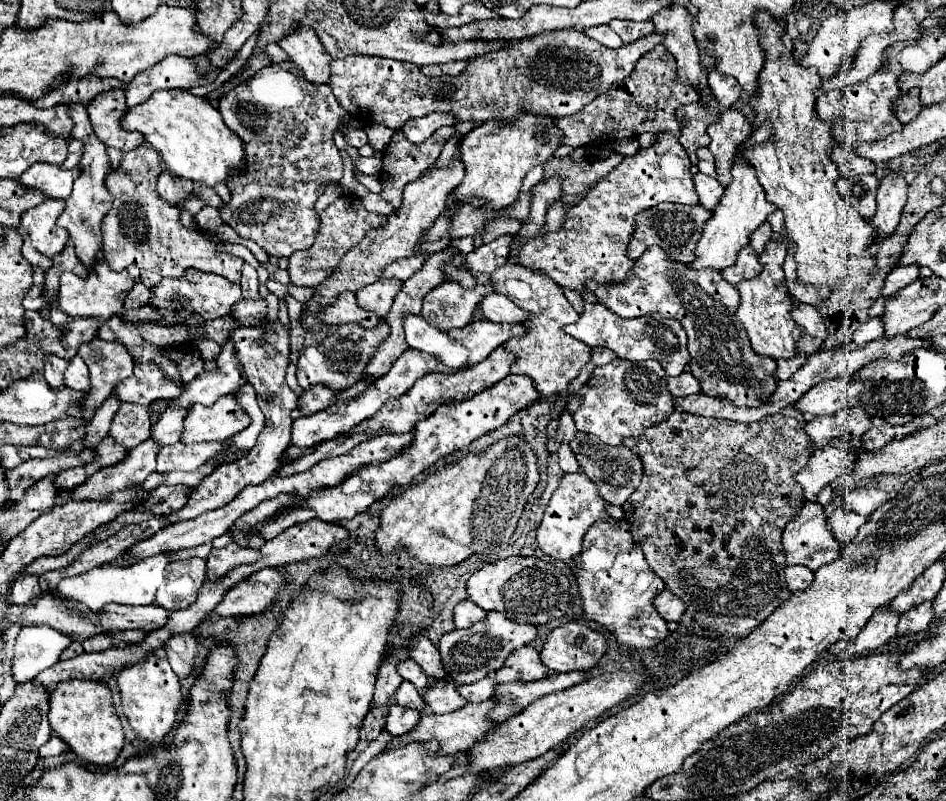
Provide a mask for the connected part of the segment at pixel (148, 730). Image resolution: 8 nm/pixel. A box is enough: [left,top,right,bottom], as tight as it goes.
[117,655,183,749]

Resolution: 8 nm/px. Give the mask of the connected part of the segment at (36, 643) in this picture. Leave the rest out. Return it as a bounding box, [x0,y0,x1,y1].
[13,625,73,683]

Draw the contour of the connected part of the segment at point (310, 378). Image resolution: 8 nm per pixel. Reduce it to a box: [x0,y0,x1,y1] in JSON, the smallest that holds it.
[297,321,391,391]

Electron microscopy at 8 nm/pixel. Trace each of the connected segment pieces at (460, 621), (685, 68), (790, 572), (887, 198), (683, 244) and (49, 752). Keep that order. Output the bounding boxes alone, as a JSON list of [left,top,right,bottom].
[[453,601,487,629],[653,5,721,117],[785,565,813,593],[869,169,909,239],[627,203,711,263],[39,735,69,757]]

